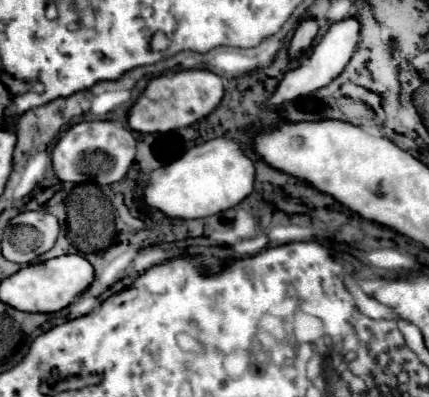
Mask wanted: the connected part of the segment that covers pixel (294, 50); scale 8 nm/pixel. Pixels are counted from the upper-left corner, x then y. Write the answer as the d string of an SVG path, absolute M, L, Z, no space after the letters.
M313 18L303 20L303 22L297 26L293 40L289 42L289 56L297 56L297 54L301 54L303 50L311 48L311 42L313 42L313 38L317 36L317 30L319 30L317 20L313 20Z

